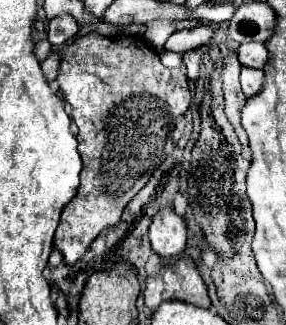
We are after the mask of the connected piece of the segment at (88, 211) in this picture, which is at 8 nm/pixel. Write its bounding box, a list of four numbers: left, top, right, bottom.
[55,33,191,265]

